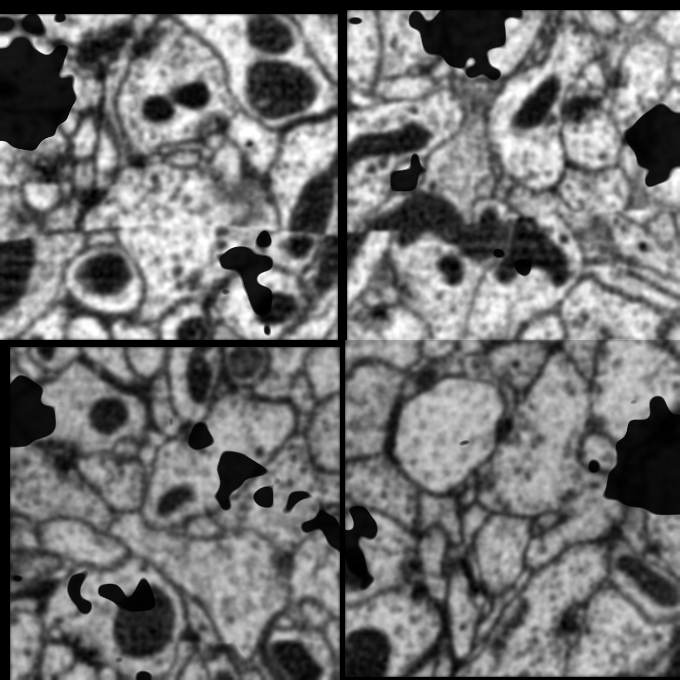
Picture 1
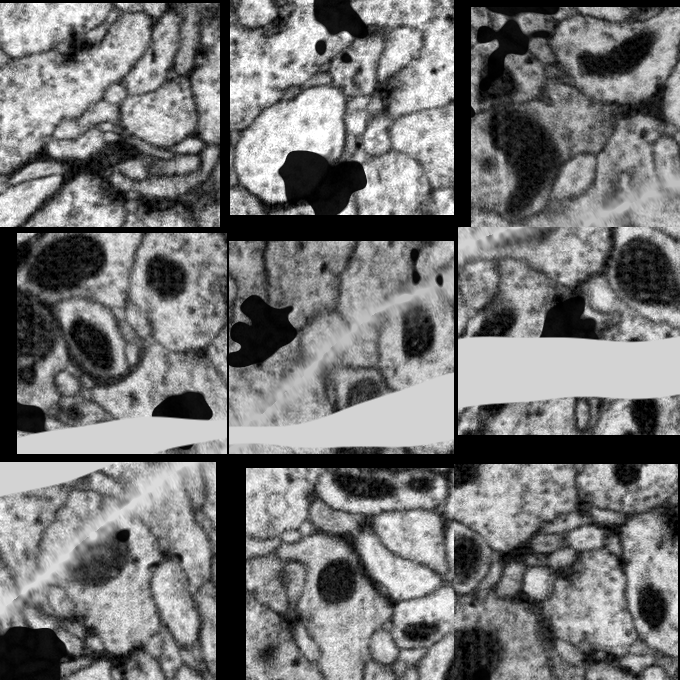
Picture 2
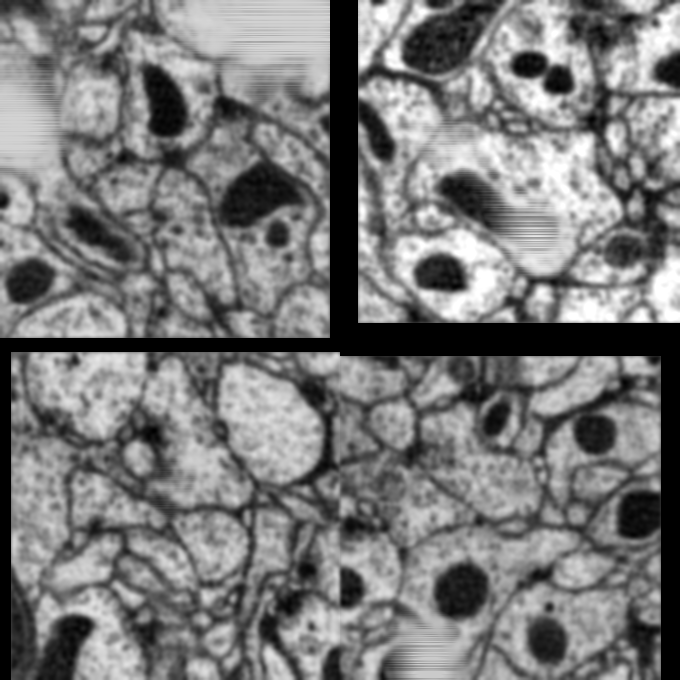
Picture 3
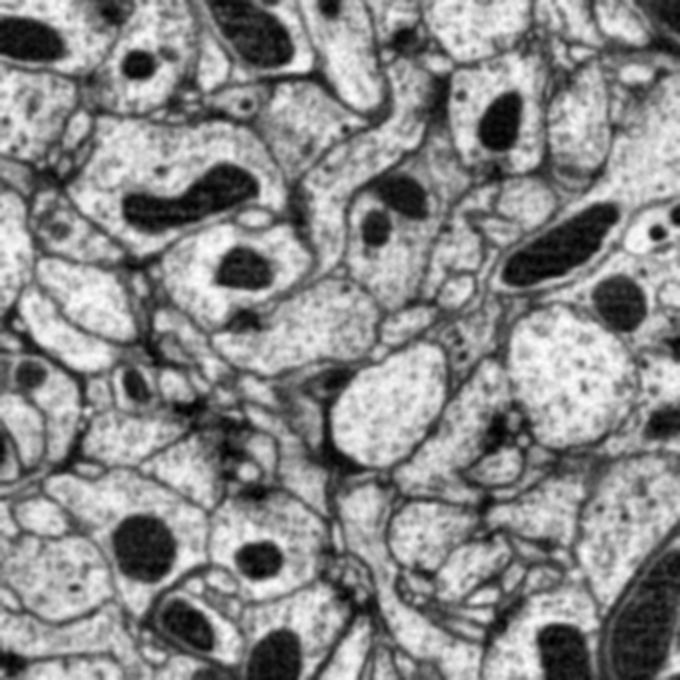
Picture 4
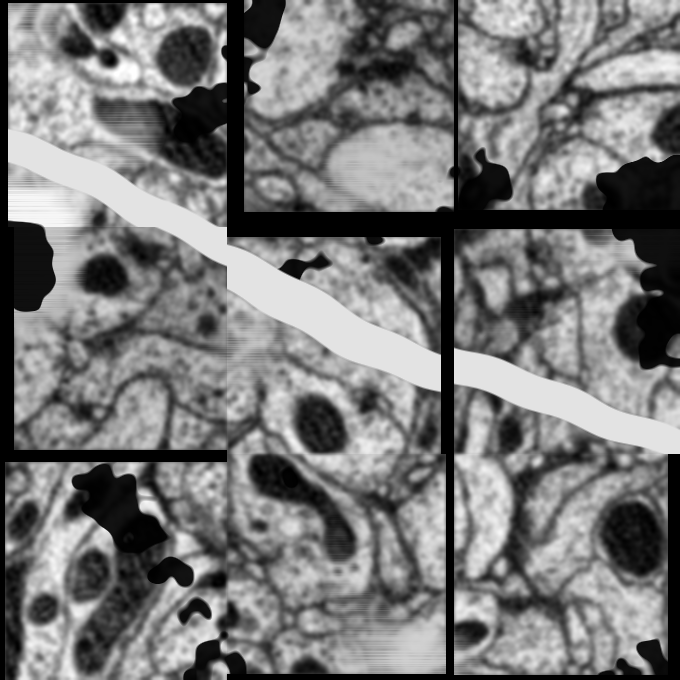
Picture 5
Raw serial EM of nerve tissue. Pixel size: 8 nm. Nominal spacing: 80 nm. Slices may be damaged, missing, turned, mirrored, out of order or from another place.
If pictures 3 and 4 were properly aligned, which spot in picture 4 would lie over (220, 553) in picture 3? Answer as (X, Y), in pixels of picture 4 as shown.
(417, 542)

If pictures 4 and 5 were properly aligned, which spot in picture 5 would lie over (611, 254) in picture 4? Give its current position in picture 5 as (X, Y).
(152, 93)

